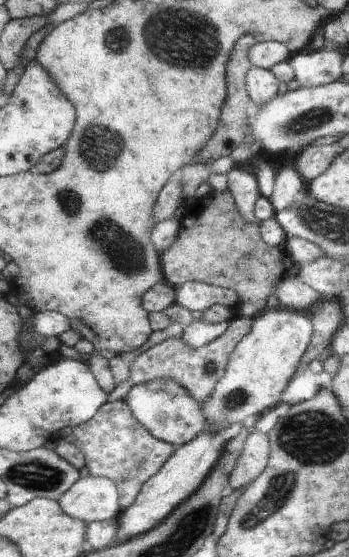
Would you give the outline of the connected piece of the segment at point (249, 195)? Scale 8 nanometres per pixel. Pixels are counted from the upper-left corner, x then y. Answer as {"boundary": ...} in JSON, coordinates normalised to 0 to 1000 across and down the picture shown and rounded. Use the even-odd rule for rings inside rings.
{"boundary":[[[679,294],[656,303],[650,314],[653,341],[673,352],[676,368],[685,373],[685,384],[696,381],[702,395],[731,395],[725,384],[731,364],[745,354],[742,334],[736,332],[736,321],[725,312],[713,312],[691,302],[679,302]]]}

